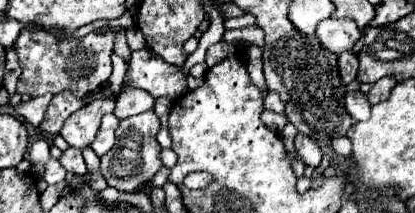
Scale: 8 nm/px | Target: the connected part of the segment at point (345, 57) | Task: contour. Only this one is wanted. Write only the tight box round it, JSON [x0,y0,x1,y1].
[338,51,358,85]

